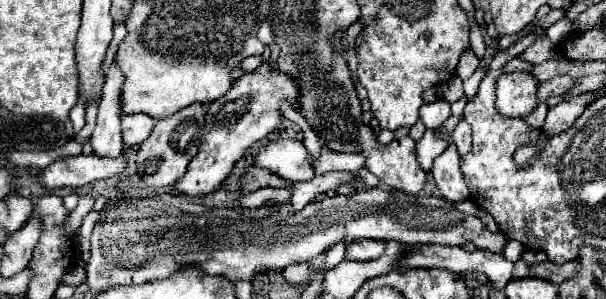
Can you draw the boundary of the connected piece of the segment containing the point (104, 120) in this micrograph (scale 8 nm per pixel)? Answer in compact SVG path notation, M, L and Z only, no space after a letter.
M116 64L110 66L104 86L102 98L98 106L98 120L96 128L90 136L90 144L94 154L100 158L118 158L122 154L124 142L120 134L120 90L122 90L124 76L116 70Z

